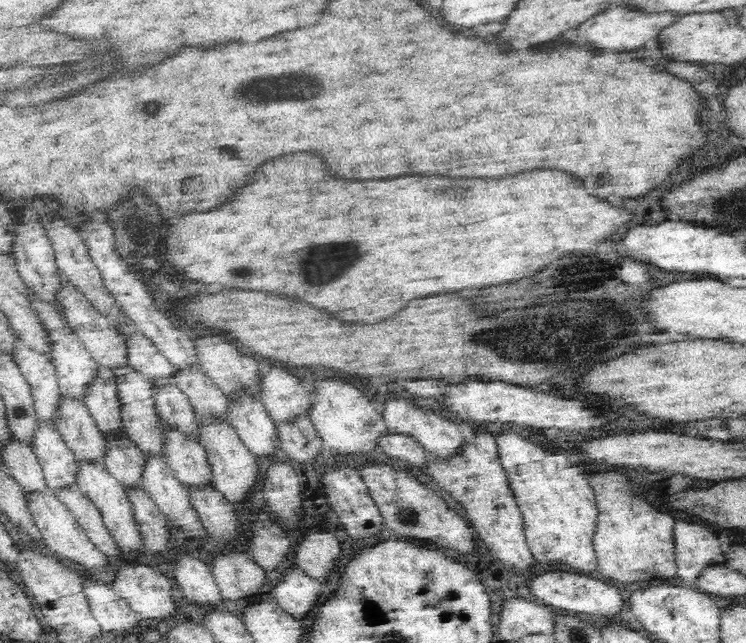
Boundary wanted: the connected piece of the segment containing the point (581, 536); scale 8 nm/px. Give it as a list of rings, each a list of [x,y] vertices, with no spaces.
[[[518,433],[509,436],[496,436],[502,465],[508,471],[508,480],[516,495],[517,503],[523,512],[526,538],[530,550],[538,562],[566,566],[568,572],[589,576],[598,576],[599,560],[594,539],[598,526],[599,508],[596,491],[592,488],[589,478],[584,476],[580,468],[571,465],[568,455],[554,452],[551,447],[532,443]]]

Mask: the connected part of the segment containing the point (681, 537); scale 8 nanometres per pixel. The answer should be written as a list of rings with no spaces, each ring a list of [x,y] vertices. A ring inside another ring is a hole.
[[[677,521],[675,539],[679,581],[682,585],[696,588],[707,568],[724,564],[726,560],[716,533],[708,527]]]

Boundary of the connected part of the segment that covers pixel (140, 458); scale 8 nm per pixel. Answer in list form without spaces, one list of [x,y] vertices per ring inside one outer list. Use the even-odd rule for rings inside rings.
[[[122,441],[119,445],[108,442],[105,470],[126,490],[147,493],[142,476],[148,457],[133,441]]]

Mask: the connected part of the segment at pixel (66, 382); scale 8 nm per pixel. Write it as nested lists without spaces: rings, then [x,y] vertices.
[[[35,300],[35,307],[39,310],[44,325],[50,329],[52,335],[52,343],[56,350],[56,374],[59,380],[60,390],[64,394],[66,400],[77,402],[77,404],[85,404],[88,402],[88,389],[96,382],[101,367],[92,359],[91,353],[84,347],[84,344],[71,334],[71,328],[67,328],[52,311],[52,308],[40,301]]]

